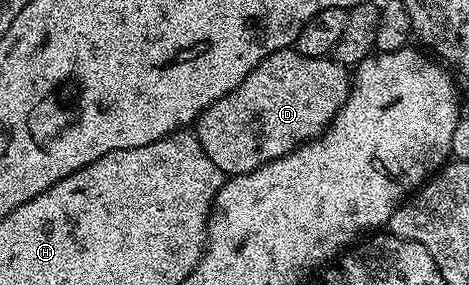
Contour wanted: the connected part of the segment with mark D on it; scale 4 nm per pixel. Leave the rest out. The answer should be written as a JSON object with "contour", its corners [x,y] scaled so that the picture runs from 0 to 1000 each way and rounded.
{"contour":[[[608,165],[601,179],[578,186],[522,281],[484,340],[467,340],[435,396],[422,411],[416,435],[416,470],[424,509],[433,509],[433,537],[458,565],[473,618],[531,614],[544,593],[620,537],[633,516],[691,474],[701,428],[723,396],[731,354],[740,354],[748,302],[748,249],[727,221],[716,221],[706,200],[646,200],[625,165]]]}

